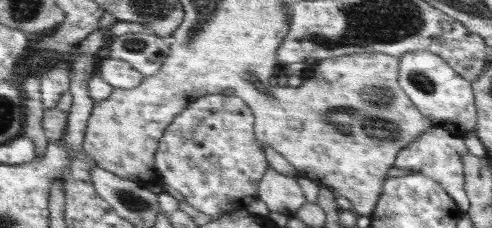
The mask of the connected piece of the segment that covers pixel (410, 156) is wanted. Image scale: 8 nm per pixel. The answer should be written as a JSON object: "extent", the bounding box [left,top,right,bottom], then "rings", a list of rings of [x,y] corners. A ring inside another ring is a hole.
{"extent":[393,125,469,212],"rings":[[[434,125],[429,131],[423,132],[417,141],[413,141],[411,145],[405,146],[393,164],[393,168],[409,169],[415,173],[423,174],[431,180],[439,183],[448,196],[453,198],[457,207],[466,212],[469,208],[469,202],[464,191],[464,176],[463,161],[461,155],[468,151],[467,147],[462,140],[462,136],[456,136],[449,133],[443,126]]]}

